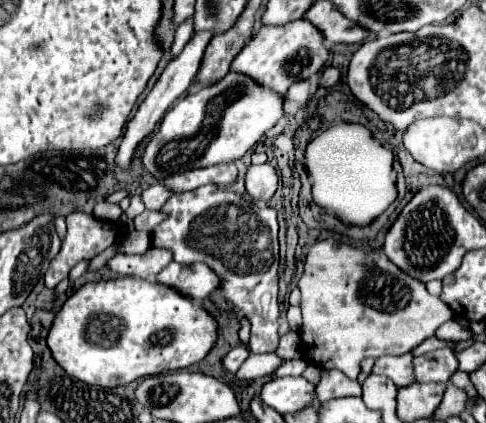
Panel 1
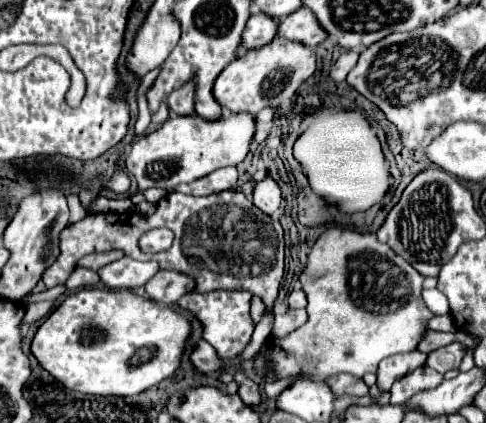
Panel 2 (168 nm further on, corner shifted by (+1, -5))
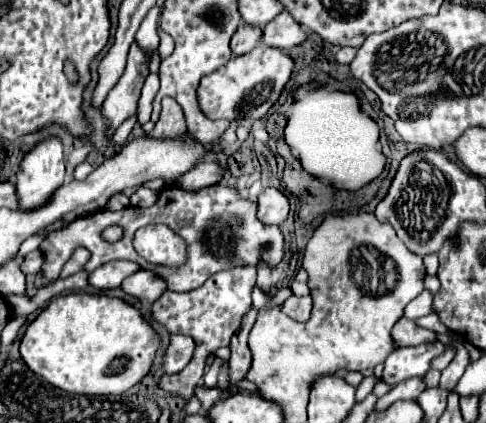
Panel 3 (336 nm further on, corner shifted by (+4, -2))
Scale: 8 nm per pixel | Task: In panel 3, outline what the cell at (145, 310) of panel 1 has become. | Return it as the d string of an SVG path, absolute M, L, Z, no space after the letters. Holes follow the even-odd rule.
M75 292L57 296L27 326L21 340L25 364L71 394L123 394L153 368L161 336L143 314L121 298Z

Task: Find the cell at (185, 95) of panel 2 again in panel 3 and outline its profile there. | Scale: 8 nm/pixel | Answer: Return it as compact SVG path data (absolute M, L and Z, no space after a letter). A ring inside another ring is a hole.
M163 98L163 110L161 110L161 118L155 124L153 132L149 132L149 136L159 136L159 138L175 138L177 134L183 134L187 130L185 124L185 116L181 106L177 104L177 100L173 98Z

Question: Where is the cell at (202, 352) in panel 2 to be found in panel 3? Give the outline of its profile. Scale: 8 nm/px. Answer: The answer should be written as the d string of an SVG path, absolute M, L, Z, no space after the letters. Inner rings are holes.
M173 334L171 336L171 344L167 348L167 356L165 356L165 372L167 374L177 374L181 372L189 360L193 358L193 352L195 352L195 342L191 336L179 336L179 334Z

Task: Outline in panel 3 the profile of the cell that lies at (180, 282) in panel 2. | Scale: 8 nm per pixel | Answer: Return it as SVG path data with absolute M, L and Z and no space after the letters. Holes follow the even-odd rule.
M139 270L137 274L129 276L121 288L135 298L145 296L149 302L155 302L167 290L167 282L159 278L153 270Z

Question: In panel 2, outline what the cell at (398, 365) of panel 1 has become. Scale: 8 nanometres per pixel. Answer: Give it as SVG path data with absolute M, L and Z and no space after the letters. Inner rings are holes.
M412 351L412 353L404 353L404 355L392 355L386 357L380 367L378 367L378 389L380 391L390 391L392 383L400 377L404 377L406 373L422 367L422 363L426 363L426 353L422 351Z

